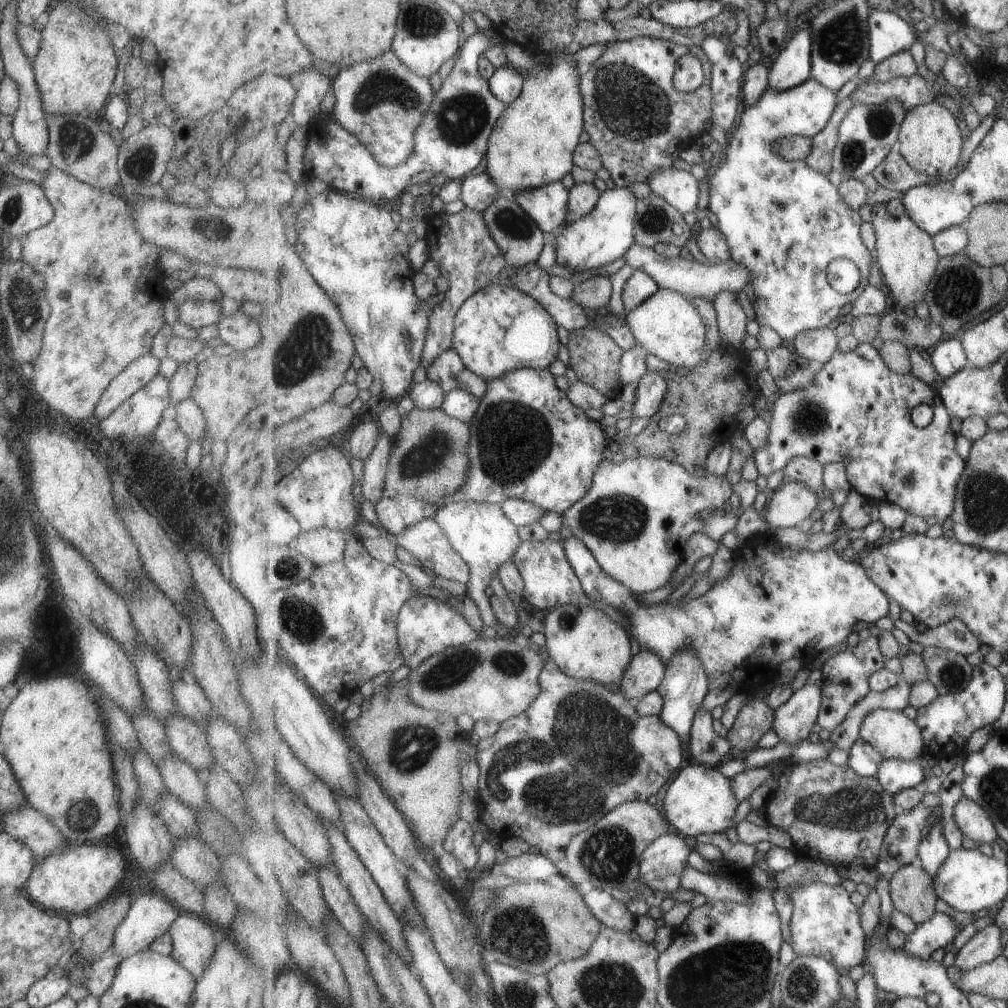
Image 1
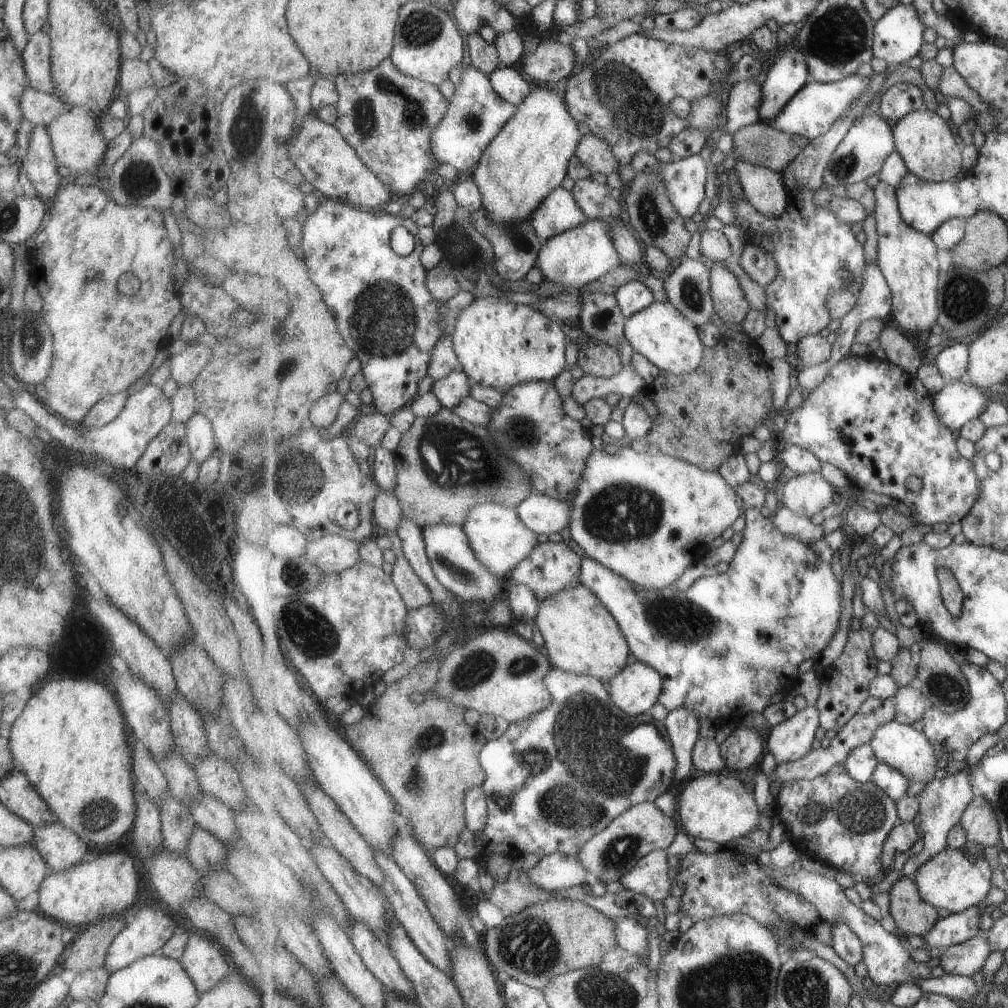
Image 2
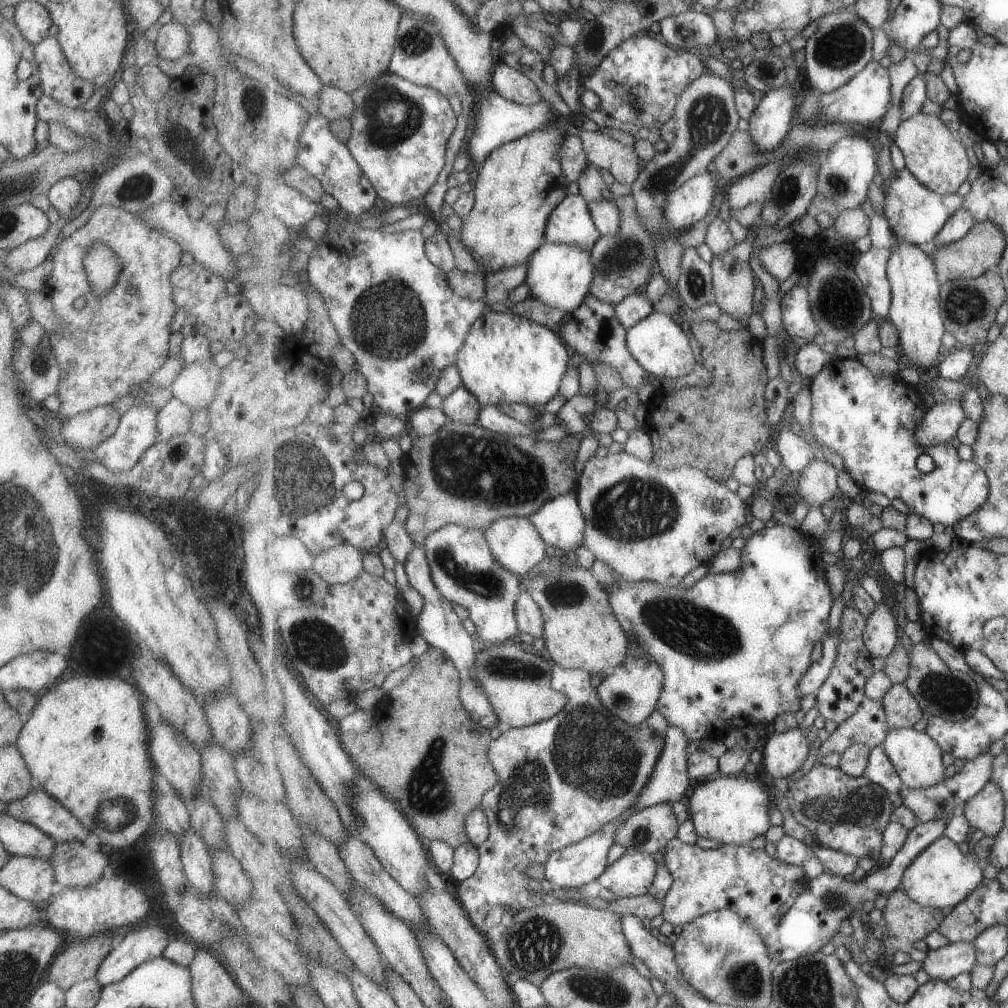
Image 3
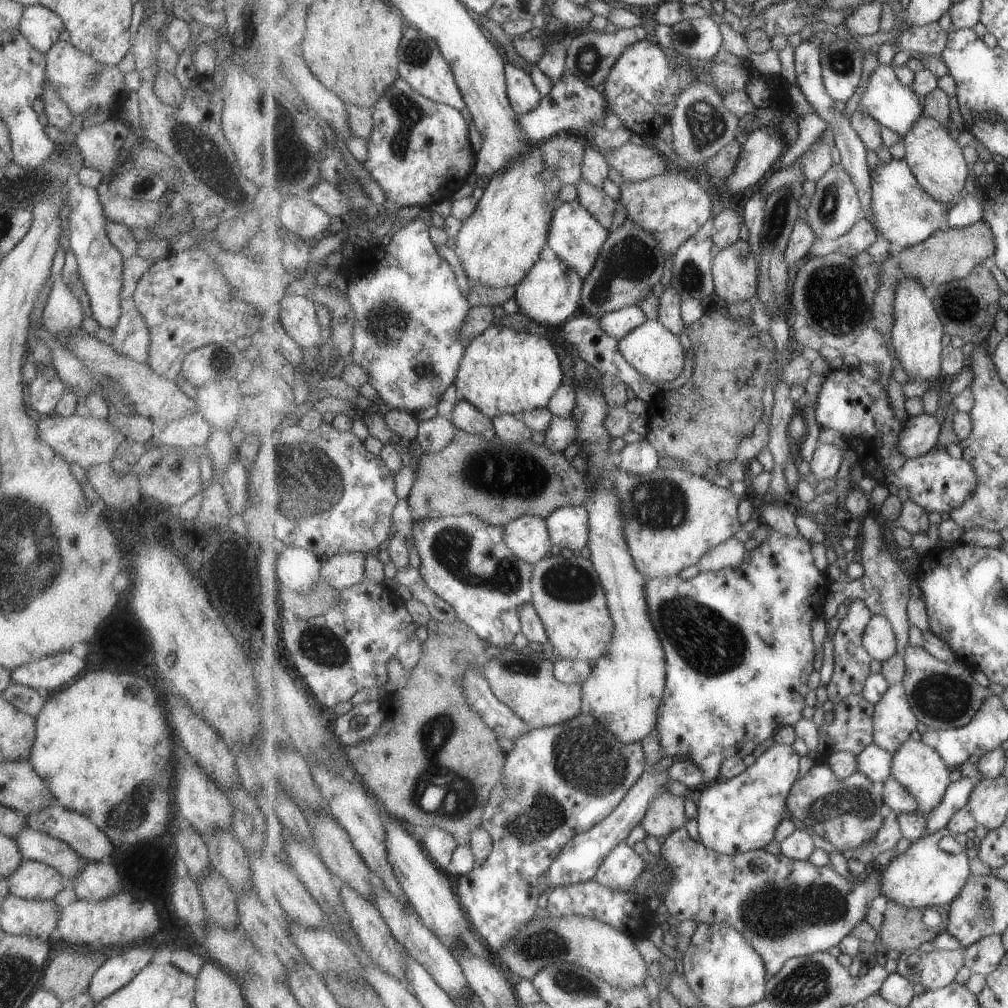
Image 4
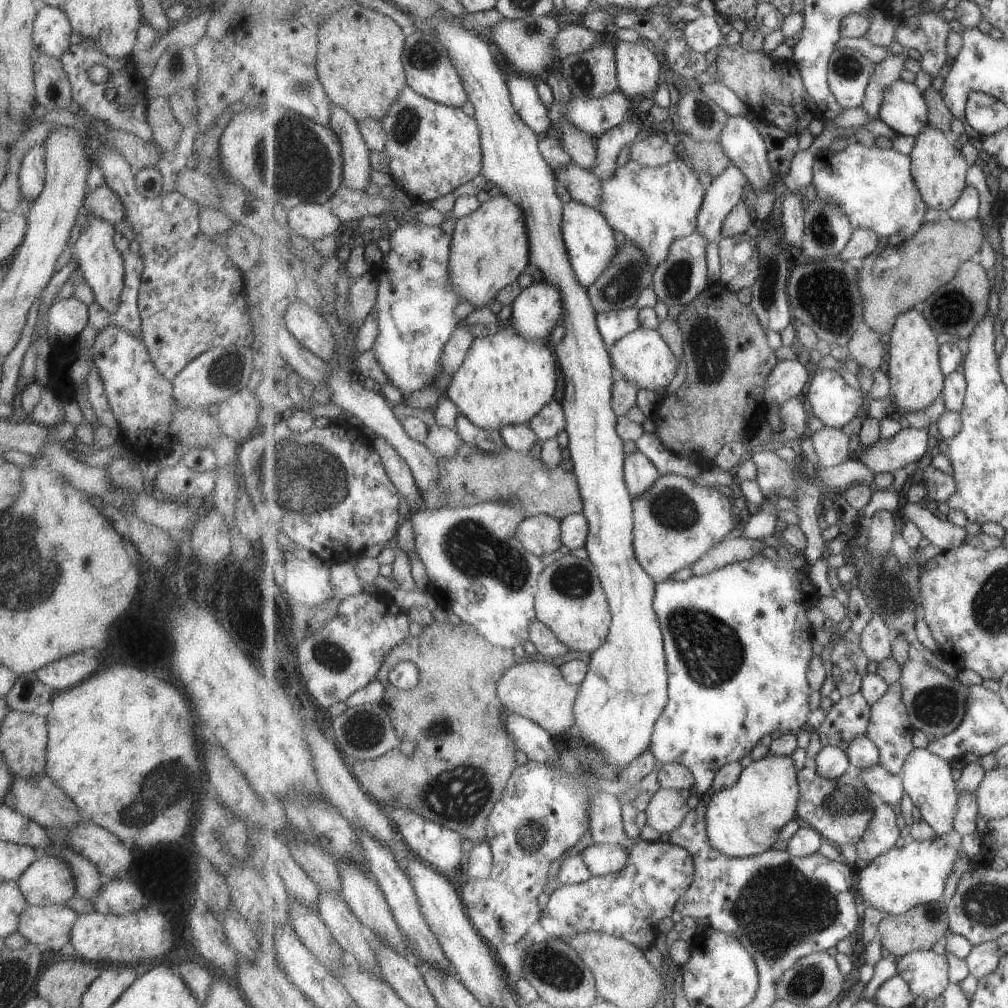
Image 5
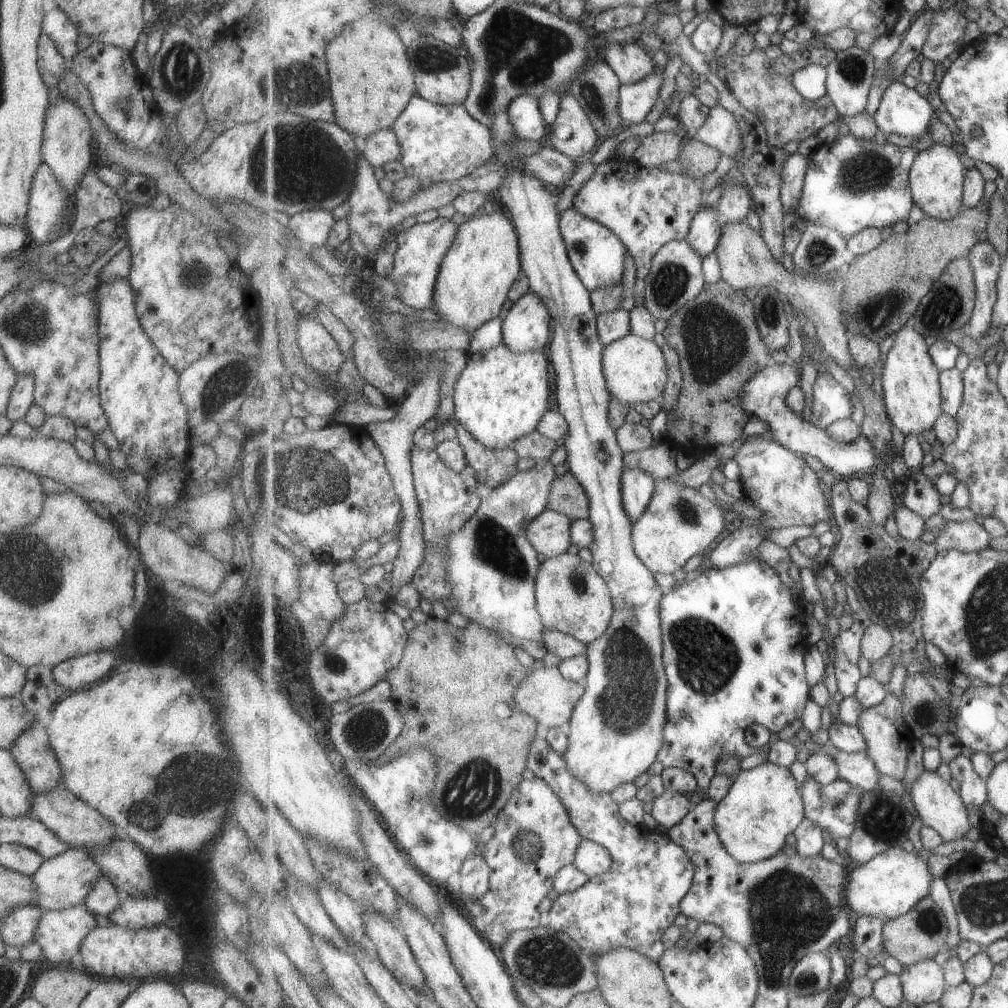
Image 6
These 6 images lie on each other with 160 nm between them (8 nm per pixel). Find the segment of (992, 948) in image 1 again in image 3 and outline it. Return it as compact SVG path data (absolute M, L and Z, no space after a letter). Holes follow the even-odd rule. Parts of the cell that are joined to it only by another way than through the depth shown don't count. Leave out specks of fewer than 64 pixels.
M973 941L950 943L938 950L928 950L922 970L932 979L949 983L962 973L972 972L977 961L977 948Z

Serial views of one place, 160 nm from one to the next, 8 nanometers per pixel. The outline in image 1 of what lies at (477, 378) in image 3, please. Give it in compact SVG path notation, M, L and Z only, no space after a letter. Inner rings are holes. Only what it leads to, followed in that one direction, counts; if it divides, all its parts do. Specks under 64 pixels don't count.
M491 285L465 301L455 320L454 349L461 355L466 368L485 380L498 379L508 372L529 367L547 369L559 356L562 340L552 314L536 299L513 287Z

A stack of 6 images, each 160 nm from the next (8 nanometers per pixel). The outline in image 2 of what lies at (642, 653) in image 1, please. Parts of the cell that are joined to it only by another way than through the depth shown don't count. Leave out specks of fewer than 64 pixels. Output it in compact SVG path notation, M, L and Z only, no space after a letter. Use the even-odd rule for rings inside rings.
M636 660L610 682L613 702L631 716L646 714L657 705L664 690L661 674Z

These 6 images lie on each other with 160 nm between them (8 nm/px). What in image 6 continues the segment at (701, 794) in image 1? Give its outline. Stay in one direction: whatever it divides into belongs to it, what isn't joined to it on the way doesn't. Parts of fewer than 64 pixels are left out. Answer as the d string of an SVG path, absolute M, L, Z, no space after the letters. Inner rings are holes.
M768 760L751 770L740 771L729 794L717 804L716 828L721 842L733 858L743 863L769 860L775 854L780 854L787 846L789 834L794 834L804 820L805 802L795 776L791 774L790 768Z

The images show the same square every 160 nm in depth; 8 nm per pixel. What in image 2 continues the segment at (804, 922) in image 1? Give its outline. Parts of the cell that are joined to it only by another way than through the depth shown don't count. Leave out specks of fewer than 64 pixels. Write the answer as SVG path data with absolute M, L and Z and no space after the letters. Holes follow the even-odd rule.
M831 922L831 935L831 947L843 960L853 966L864 961L864 949L861 938L853 932L848 923Z

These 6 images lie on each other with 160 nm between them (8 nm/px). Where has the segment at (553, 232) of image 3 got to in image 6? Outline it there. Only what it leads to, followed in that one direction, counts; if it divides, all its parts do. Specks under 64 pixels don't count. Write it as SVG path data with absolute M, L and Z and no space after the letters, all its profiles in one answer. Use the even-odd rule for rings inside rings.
M575 206L570 207L561 217L561 231L568 247L569 257L572 259L573 267L590 292L613 287L620 284L625 274L625 258L627 258L628 247L623 240L610 230L585 214L581 214Z

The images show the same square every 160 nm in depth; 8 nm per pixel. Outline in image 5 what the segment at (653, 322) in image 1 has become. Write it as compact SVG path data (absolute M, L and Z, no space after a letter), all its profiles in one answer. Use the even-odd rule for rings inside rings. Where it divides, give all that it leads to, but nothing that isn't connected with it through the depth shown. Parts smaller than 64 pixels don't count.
M641 326L609 348L616 376L637 384L642 392L650 393L651 390L665 388L677 376L680 359L658 329Z

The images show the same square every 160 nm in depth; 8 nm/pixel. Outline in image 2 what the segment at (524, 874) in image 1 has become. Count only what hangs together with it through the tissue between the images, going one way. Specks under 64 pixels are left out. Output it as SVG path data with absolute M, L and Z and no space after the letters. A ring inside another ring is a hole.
M559 852L546 855L527 874L535 887L551 892L585 883L587 870L577 857Z

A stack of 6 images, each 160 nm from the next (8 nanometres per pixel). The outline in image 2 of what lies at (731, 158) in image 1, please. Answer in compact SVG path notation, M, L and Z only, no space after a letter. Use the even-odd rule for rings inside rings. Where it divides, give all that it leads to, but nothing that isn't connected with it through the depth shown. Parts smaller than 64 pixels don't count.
M853 74L845 80L833 83L821 83L811 80L796 97L789 100L789 105L777 118L769 120L767 124L771 128L779 131L787 131L792 134L805 135L808 137L826 134L831 126L849 110L849 106L853 106L853 102L857 102L857 98L861 98L861 94L865 94L865 90L869 89L871 78L863 78L859 74ZM728 184L726 186L719 185L718 196L720 202L731 202L735 206L735 212L737 212L737 218L735 218L735 226L741 230L743 234L743 242L745 247L748 244L751 246L759 246L763 250L767 250L771 256L776 259L780 274L778 278L766 288L766 294L768 297L768 310L774 311L777 316L777 329L780 336L786 341L786 343L797 344L810 335L819 335L821 330L825 330L829 324L831 324L832 316L828 310L827 298L831 293L832 288L843 289L847 286L848 289L861 291L864 286L864 271L868 264L866 259L866 252L864 250L864 244L860 244L857 240L856 234L853 234L854 228L851 224L846 224L841 221L841 218L831 210L830 206L827 208L821 208L813 202L813 192L809 186L803 186L799 190L789 190L787 188L787 196L789 196L789 206L787 206L787 212L781 214L778 218L772 218L771 216L765 216L761 214L759 210L751 202L749 198L743 196L741 202L735 202L731 192L729 192ZM840 267L846 267L850 272L850 282L846 282L843 278L839 277L837 271Z

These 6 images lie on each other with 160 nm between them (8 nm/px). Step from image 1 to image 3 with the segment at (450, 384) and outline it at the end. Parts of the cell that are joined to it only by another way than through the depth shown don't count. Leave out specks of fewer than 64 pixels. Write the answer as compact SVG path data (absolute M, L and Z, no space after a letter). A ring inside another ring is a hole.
M461 384L451 396L443 401L443 412L448 419L459 420L465 424L477 424L479 422L479 412L481 404L479 398L465 386Z

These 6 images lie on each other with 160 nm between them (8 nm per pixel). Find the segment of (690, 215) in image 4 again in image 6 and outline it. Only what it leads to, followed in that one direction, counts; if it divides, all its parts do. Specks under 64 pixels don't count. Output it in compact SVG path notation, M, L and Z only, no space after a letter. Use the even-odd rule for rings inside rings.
M613 158L597 167L595 176L585 182L585 186L575 196L574 206L585 216L593 218L613 230L633 256L636 263L637 278L645 279L650 275L655 254L665 244L672 241L684 240L688 237L692 222L702 208L705 193L701 192L700 185L694 177L674 174L660 167L642 167L636 161Z

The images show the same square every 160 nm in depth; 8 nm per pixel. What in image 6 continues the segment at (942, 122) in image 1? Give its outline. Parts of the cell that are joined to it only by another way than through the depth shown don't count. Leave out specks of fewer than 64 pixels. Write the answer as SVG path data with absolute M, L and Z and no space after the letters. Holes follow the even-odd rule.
M938 144L919 152L910 173L910 182L916 205L928 217L947 221L956 218L964 207L964 184L969 168L959 152L947 144Z

